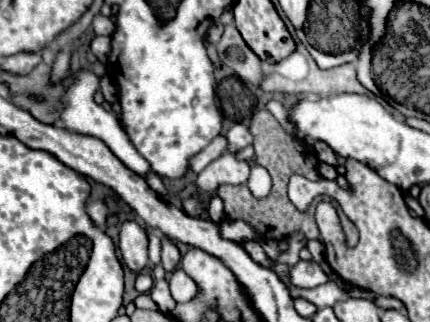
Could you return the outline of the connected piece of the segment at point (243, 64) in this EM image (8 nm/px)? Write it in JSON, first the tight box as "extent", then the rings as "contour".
{"extent":[216,24,262,84],"contour":[[[228,24],[224,28],[222,38],[216,42],[216,50],[218,50],[220,62],[226,64],[228,68],[232,68],[242,80],[248,80],[252,84],[260,82],[262,60],[246,46],[246,42],[242,40],[242,36],[234,24]]]}

